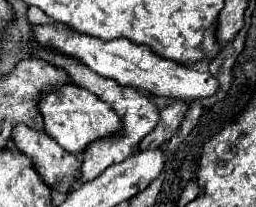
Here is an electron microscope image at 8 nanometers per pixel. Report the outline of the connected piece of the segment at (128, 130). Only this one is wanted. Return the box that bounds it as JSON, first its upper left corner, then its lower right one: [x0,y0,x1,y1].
[36,48,158,182]

